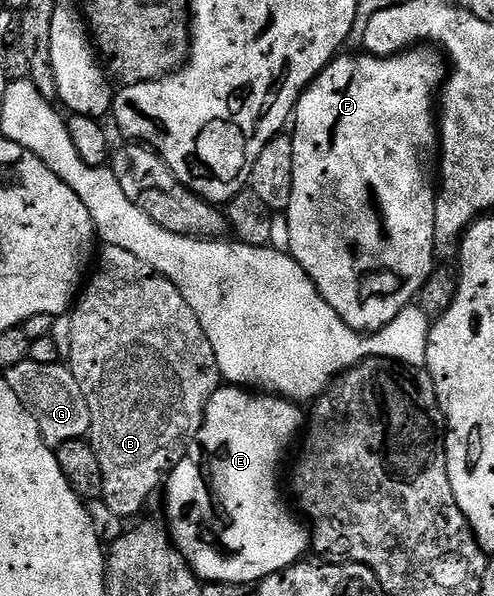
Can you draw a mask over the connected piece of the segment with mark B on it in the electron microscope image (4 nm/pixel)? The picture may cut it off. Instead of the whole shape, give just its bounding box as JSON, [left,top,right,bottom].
[69,246,221,520]

